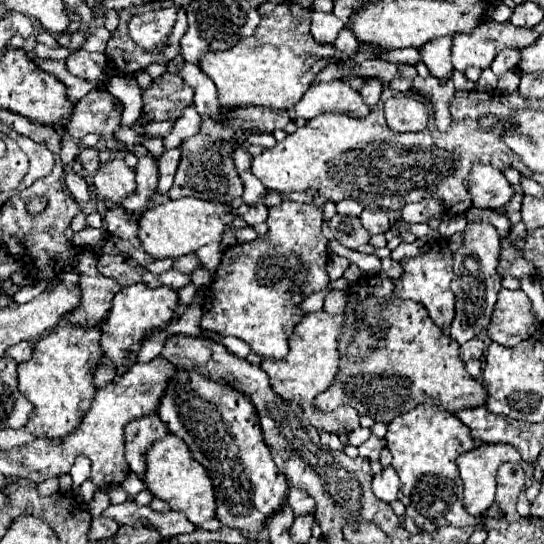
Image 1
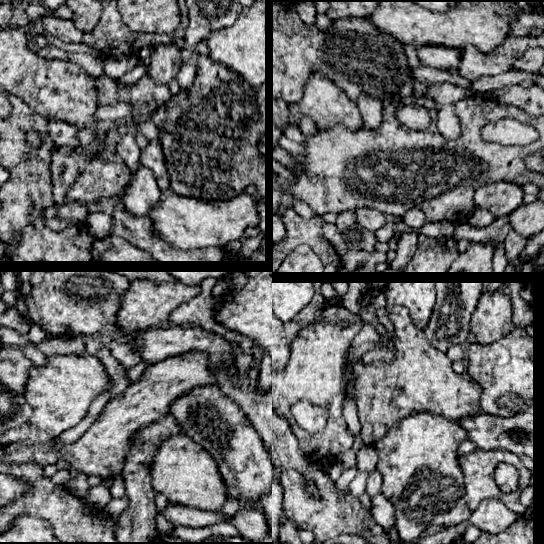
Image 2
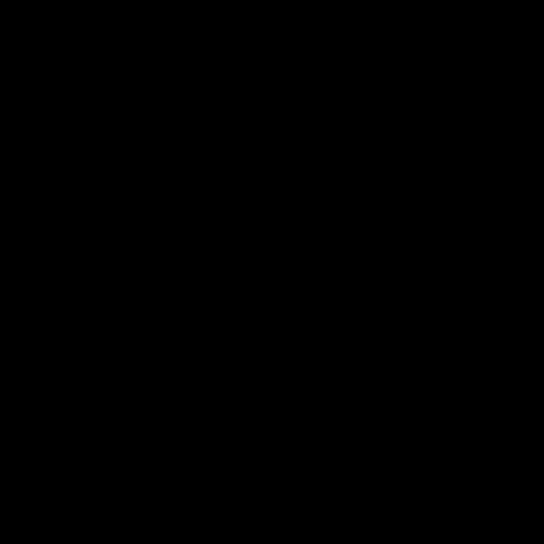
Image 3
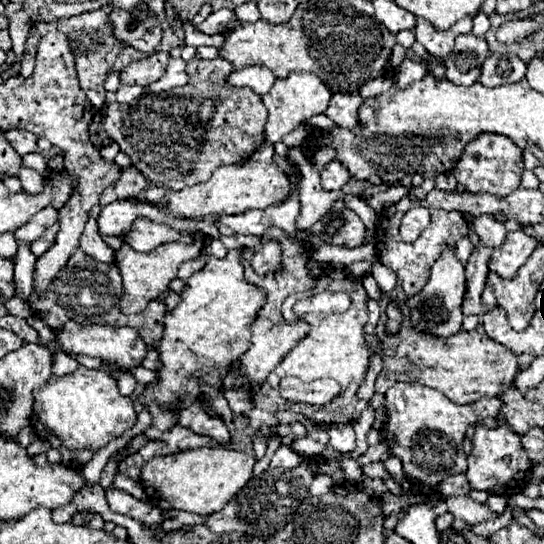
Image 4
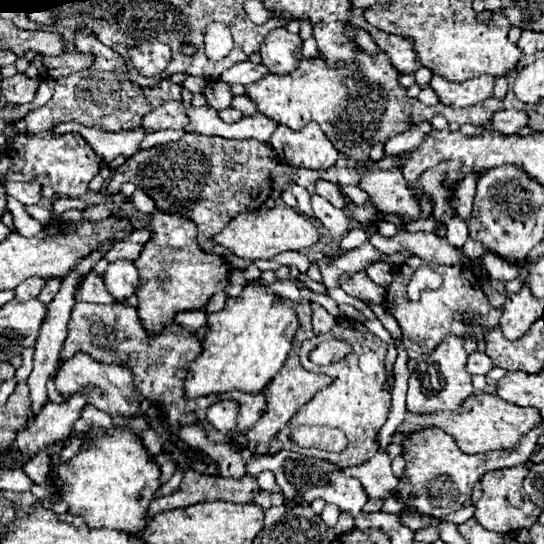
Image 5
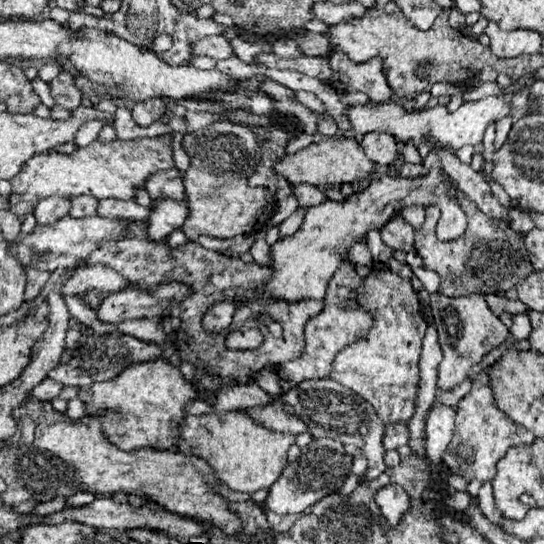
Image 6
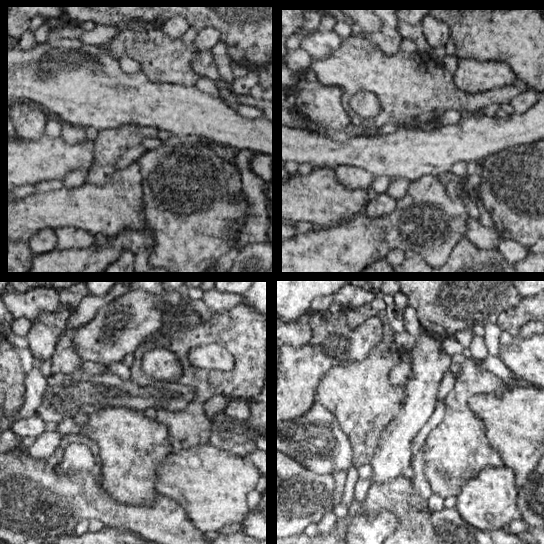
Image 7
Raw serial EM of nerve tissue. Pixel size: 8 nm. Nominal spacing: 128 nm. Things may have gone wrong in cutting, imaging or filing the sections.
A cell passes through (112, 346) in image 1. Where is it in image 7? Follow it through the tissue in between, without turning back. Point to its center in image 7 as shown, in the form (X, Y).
(191, 192)

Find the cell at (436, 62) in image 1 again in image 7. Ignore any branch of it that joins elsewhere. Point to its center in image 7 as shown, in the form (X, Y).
(437, 32)

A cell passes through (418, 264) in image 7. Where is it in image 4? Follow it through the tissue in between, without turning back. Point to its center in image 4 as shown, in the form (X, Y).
(412, 262)

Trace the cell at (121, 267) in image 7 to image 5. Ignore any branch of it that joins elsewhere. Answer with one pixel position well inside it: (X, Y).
(121, 277)

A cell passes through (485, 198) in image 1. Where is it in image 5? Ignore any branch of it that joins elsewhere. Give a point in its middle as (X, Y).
(512, 213)

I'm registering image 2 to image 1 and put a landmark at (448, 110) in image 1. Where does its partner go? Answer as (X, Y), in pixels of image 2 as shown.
(451, 117)

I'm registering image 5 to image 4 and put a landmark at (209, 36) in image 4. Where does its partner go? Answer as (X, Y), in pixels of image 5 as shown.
(215, 89)

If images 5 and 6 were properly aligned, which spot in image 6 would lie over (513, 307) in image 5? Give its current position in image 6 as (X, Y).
(533, 246)

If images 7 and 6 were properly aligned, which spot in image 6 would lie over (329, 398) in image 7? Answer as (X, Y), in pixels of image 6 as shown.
(363, 369)

